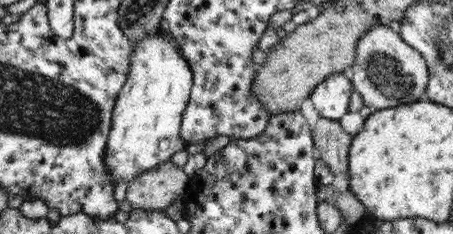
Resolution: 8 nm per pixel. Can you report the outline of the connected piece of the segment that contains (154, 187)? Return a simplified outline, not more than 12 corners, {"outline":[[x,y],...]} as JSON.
{"outline":[[171,161],[128,182],[126,201],[164,210],[188,175]]}

